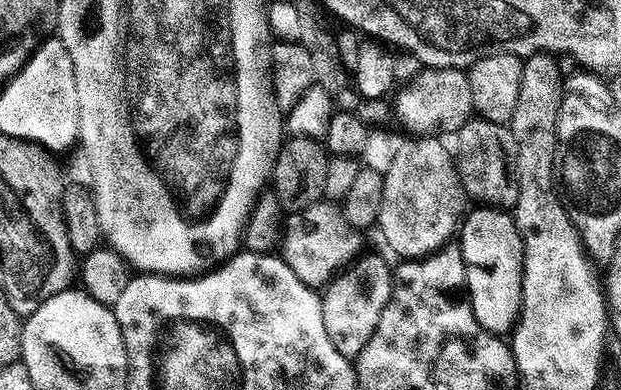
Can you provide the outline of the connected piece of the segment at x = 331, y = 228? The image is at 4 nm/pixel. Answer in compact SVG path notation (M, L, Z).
M320 200L309 208L286 215L281 239L281 257L297 272L307 286L322 288L343 269L359 257L364 235L345 220L342 209L334 201Z

